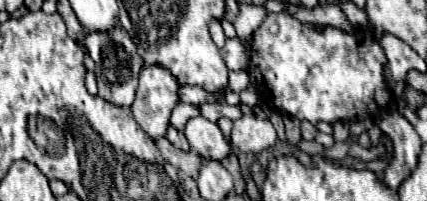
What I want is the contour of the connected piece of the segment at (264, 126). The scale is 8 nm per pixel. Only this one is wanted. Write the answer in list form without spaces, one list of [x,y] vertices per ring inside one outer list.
[[[245,114],[235,120],[231,130],[231,144],[245,154],[257,154],[271,148],[277,140],[275,128],[269,120],[261,120],[253,114]]]

